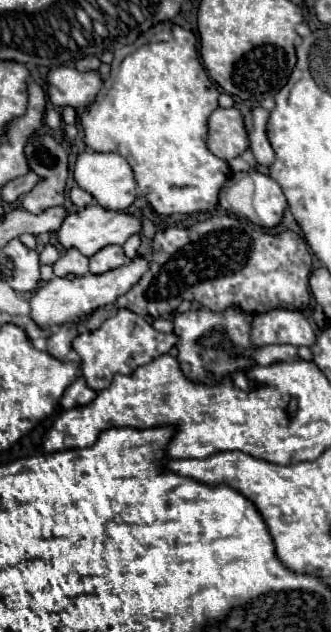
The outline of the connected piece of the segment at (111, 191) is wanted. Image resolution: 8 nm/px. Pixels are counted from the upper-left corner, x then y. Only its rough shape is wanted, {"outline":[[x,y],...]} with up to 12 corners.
{"outline":[[86,149],[74,179],[96,203],[124,211],[136,199],[118,153]]}

